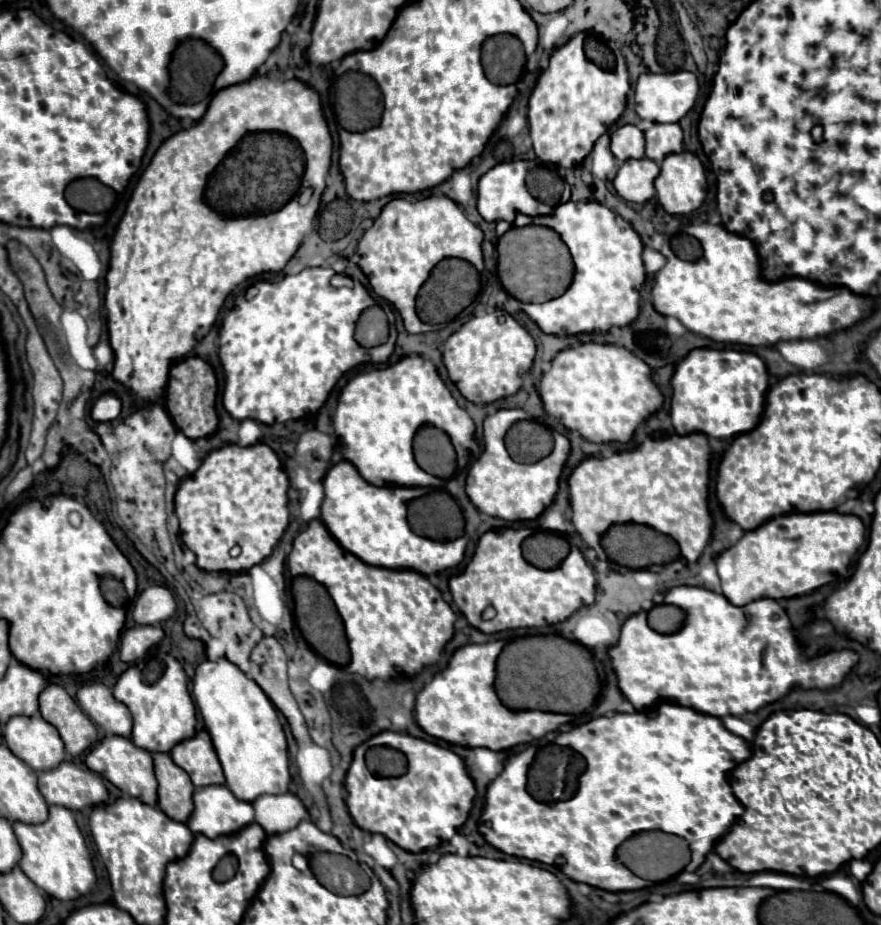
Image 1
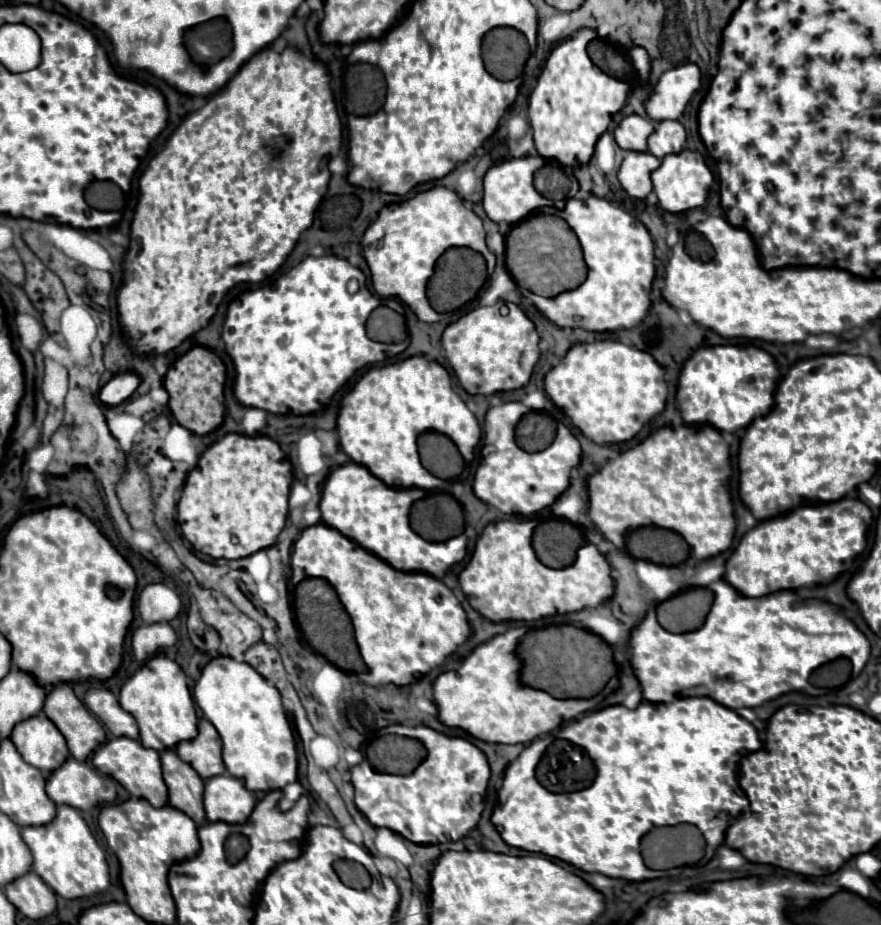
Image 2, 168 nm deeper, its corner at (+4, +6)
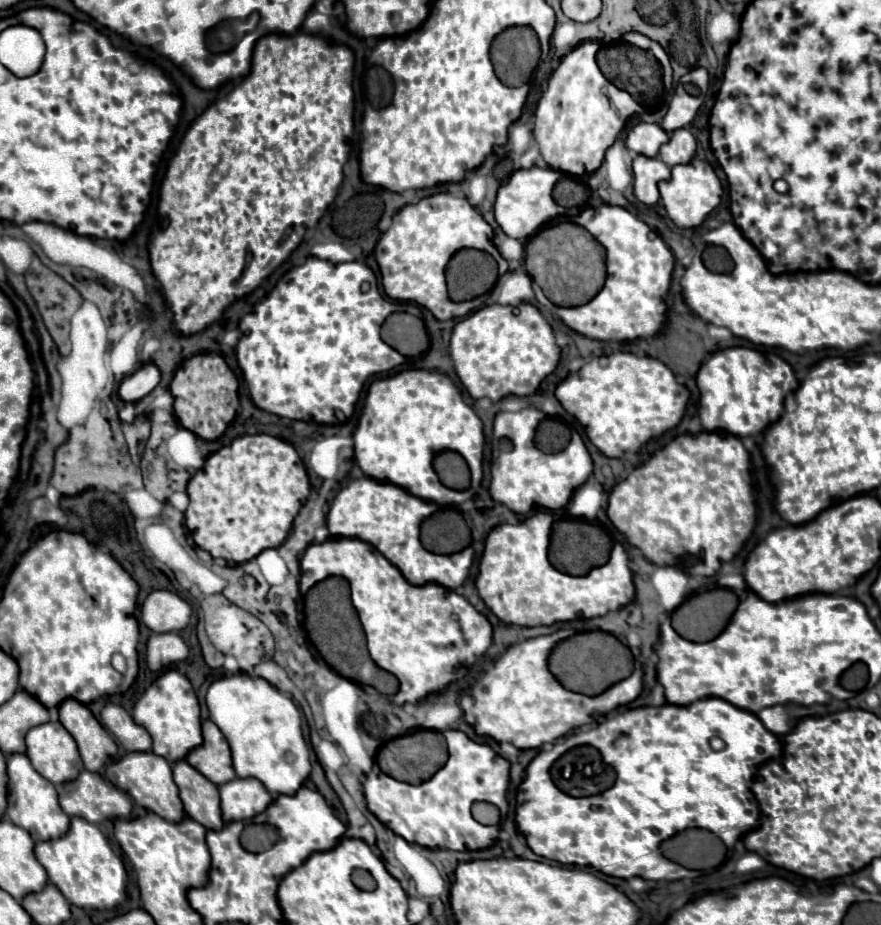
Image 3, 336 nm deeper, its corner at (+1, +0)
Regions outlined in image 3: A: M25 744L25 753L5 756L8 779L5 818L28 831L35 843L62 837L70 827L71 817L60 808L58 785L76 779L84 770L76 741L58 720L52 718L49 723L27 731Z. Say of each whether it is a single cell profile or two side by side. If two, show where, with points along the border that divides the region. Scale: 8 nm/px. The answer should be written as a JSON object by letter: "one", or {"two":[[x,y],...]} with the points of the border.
{"A":{"two":[[24,754],[29,762],[57,787]]}}

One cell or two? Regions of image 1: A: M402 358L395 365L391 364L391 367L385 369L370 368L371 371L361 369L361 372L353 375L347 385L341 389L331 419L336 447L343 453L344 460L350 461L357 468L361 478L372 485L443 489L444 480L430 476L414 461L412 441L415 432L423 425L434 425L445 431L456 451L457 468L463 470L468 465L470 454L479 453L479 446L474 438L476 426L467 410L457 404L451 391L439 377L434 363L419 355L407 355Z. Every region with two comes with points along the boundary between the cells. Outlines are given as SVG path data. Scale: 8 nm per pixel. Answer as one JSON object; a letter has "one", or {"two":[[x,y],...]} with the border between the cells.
{"A":"one"}

